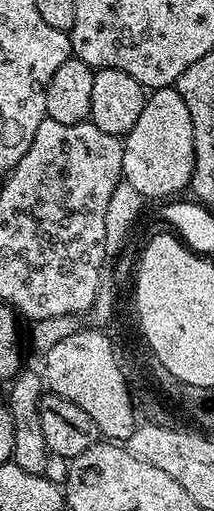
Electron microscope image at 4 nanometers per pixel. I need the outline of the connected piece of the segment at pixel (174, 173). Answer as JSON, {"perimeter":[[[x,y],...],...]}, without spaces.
{"perimeter":[[[173,86],[154,89],[143,101],[137,126],[133,126],[123,140],[123,180],[144,198],[171,198],[175,196],[174,192],[190,185],[194,165],[193,118],[189,118],[185,98],[181,98]]]}

